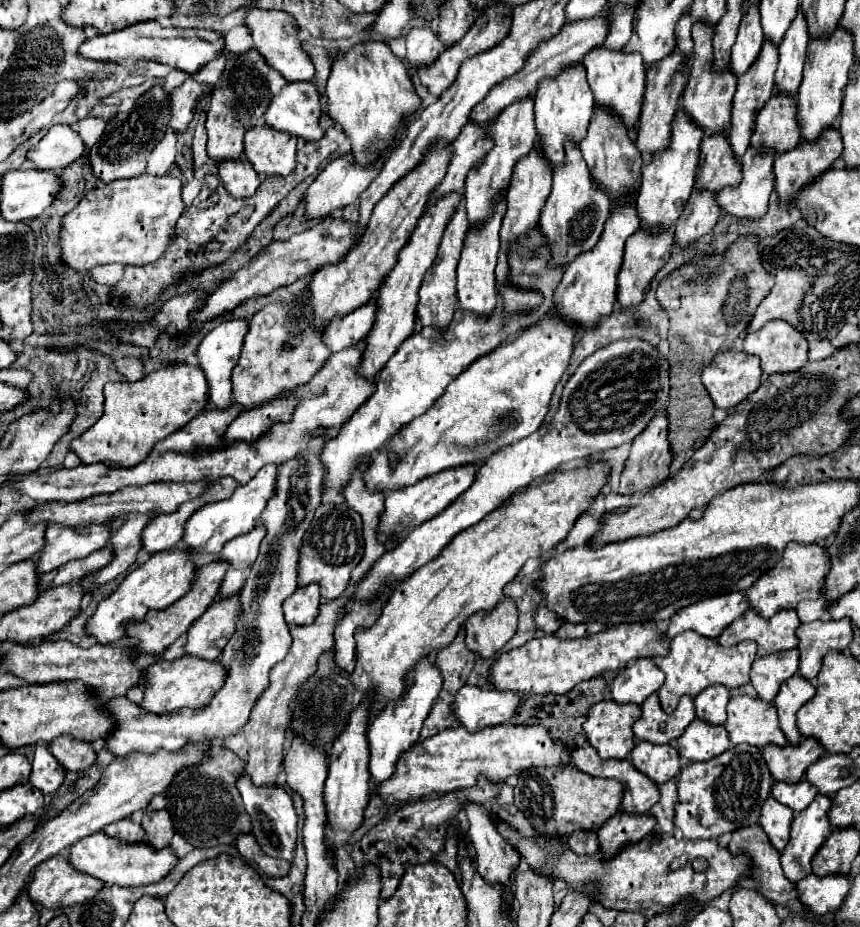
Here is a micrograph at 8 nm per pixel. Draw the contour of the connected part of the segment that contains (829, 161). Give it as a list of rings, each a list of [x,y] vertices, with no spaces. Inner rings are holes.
[[[826,128],[820,138],[816,140],[802,140],[796,148],[788,150],[788,152],[782,152],[776,156],[774,160],[774,174],[776,174],[776,192],[782,200],[782,204],[794,204],[792,196],[798,194],[798,190],[802,186],[806,186],[808,182],[812,182],[814,178],[818,178],[824,170],[832,168],[834,160],[840,158],[842,154],[842,136],[840,136],[840,130],[838,128]]]

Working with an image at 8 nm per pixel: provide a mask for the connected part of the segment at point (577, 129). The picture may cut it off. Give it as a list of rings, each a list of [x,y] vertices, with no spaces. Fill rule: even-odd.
[[[582,62],[564,66],[564,70],[548,80],[538,82],[536,90],[536,130],[552,166],[564,162],[564,142],[574,140],[576,144],[584,138],[594,112],[594,96],[586,80],[586,68]]]

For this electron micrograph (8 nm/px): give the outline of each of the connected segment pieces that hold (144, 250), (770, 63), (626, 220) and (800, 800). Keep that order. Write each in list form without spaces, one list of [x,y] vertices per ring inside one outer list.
[[[140,174],[136,178],[116,180],[94,188],[86,192],[78,206],[62,220],[62,262],[76,272],[88,272],[94,266],[112,262],[134,266],[156,262],[168,250],[176,220],[182,212],[182,180],[172,174]]]
[[[764,40],[758,60],[752,64],[752,68],[748,68],[748,72],[744,72],[744,76],[738,78],[738,88],[736,88],[734,104],[732,104],[732,126],[728,130],[728,138],[730,138],[730,144],[732,144],[732,150],[734,150],[736,158],[742,158],[744,156],[744,152],[746,152],[746,148],[750,144],[750,136],[754,132],[756,116],[758,116],[760,108],[772,96],[776,64],[778,64],[778,46],[774,42],[770,42],[770,40]]]
[[[622,198],[620,202],[616,202],[604,224],[598,244],[592,250],[582,252],[574,262],[566,266],[562,282],[556,288],[558,316],[574,320],[582,330],[588,330],[594,328],[604,316],[612,312],[616,302],[616,280],[622,266],[624,242],[638,228],[640,228],[640,216],[636,210],[636,202],[632,198]]]
[[[800,780],[796,784],[774,784],[772,788],[772,796],[780,804],[792,808],[794,812],[802,812],[804,808],[808,808],[808,804],[814,800],[816,794],[818,788],[808,780]]]

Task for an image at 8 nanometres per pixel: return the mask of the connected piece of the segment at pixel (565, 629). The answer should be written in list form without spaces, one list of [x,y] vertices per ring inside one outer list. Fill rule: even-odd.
[[[562,624],[556,634],[560,640],[570,640],[570,638],[586,636],[588,630],[586,630],[586,624]]]

